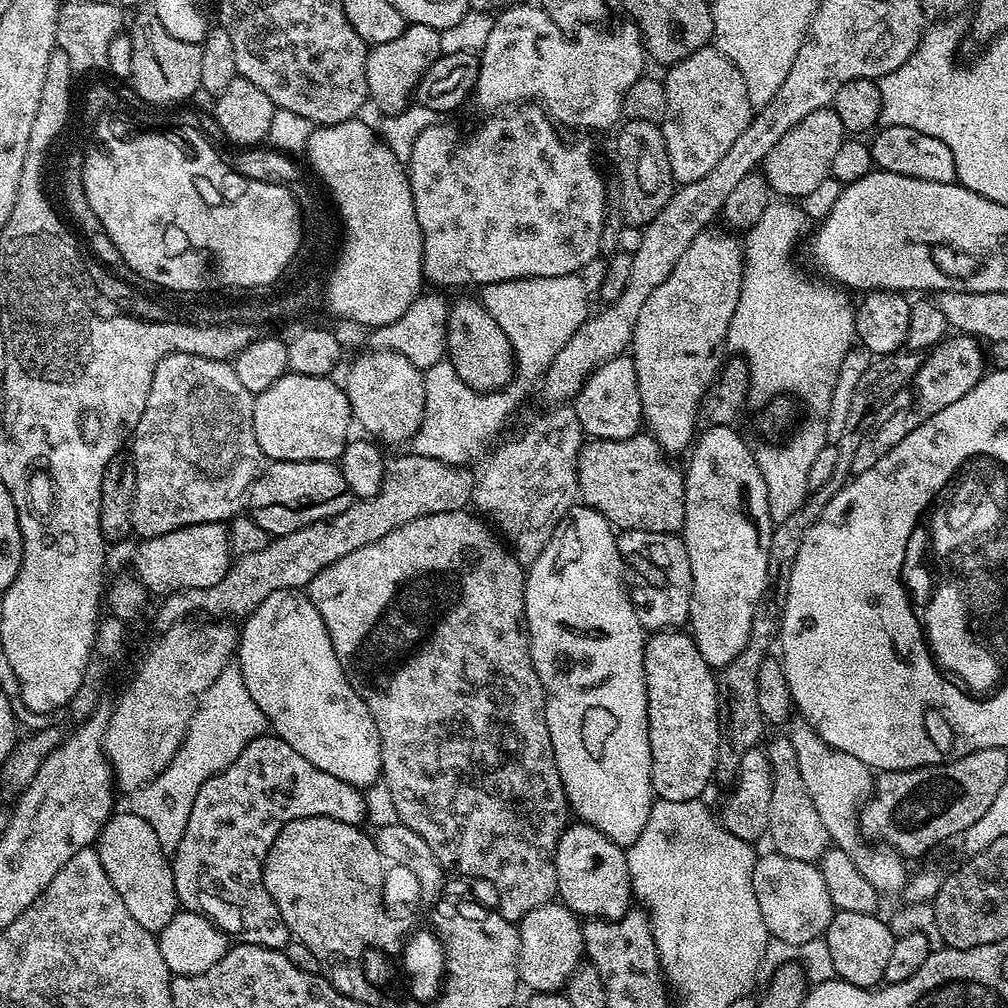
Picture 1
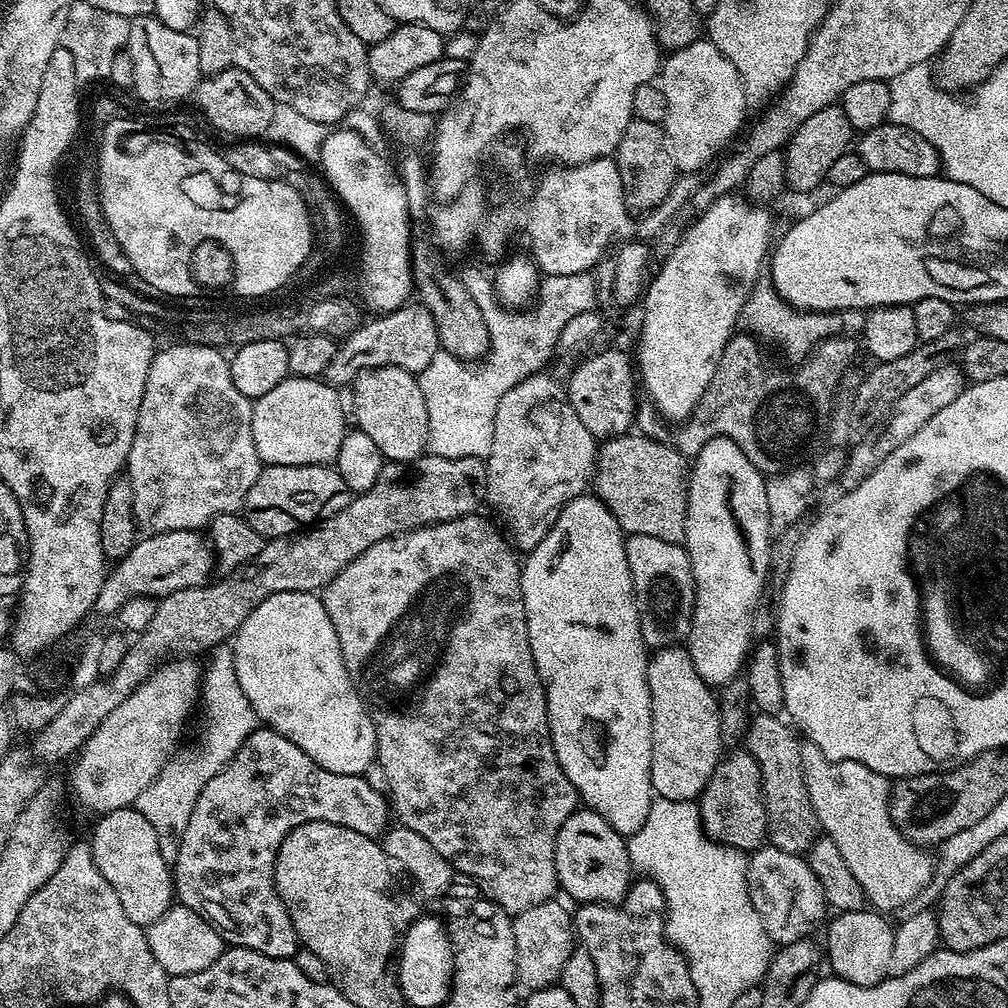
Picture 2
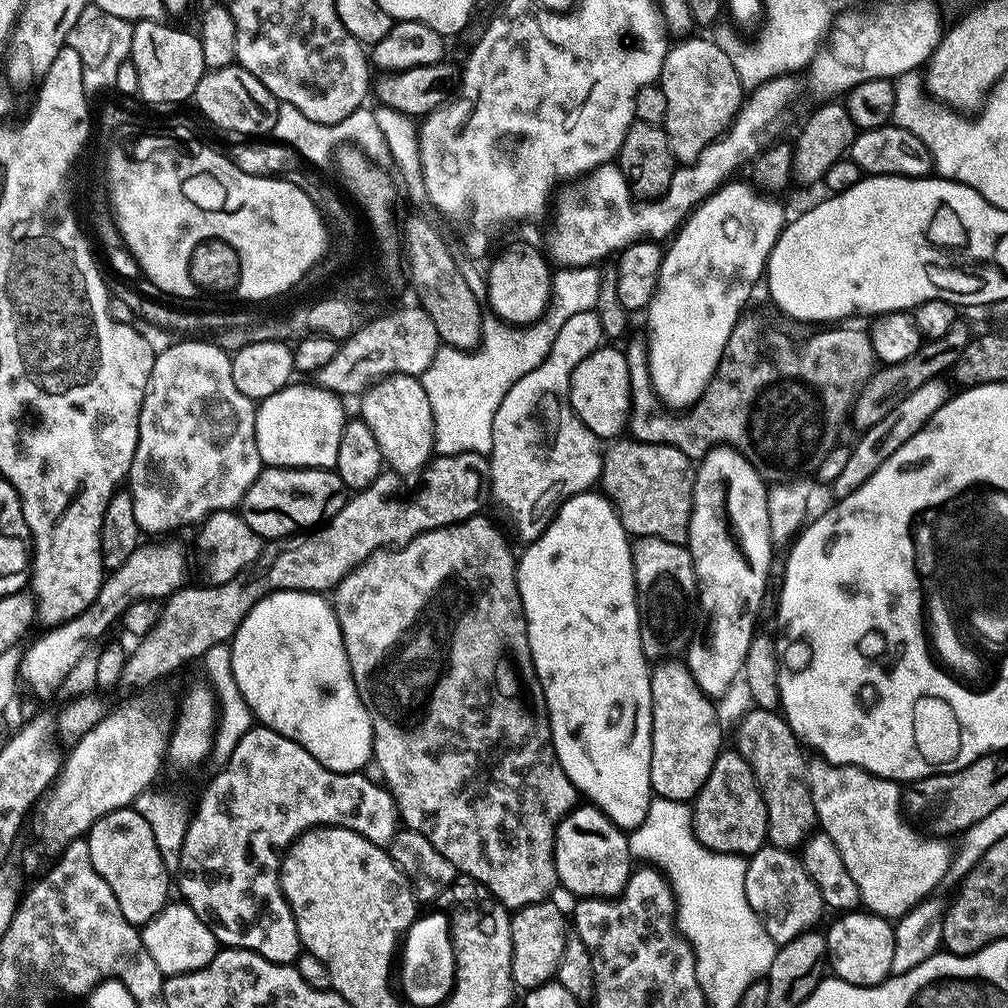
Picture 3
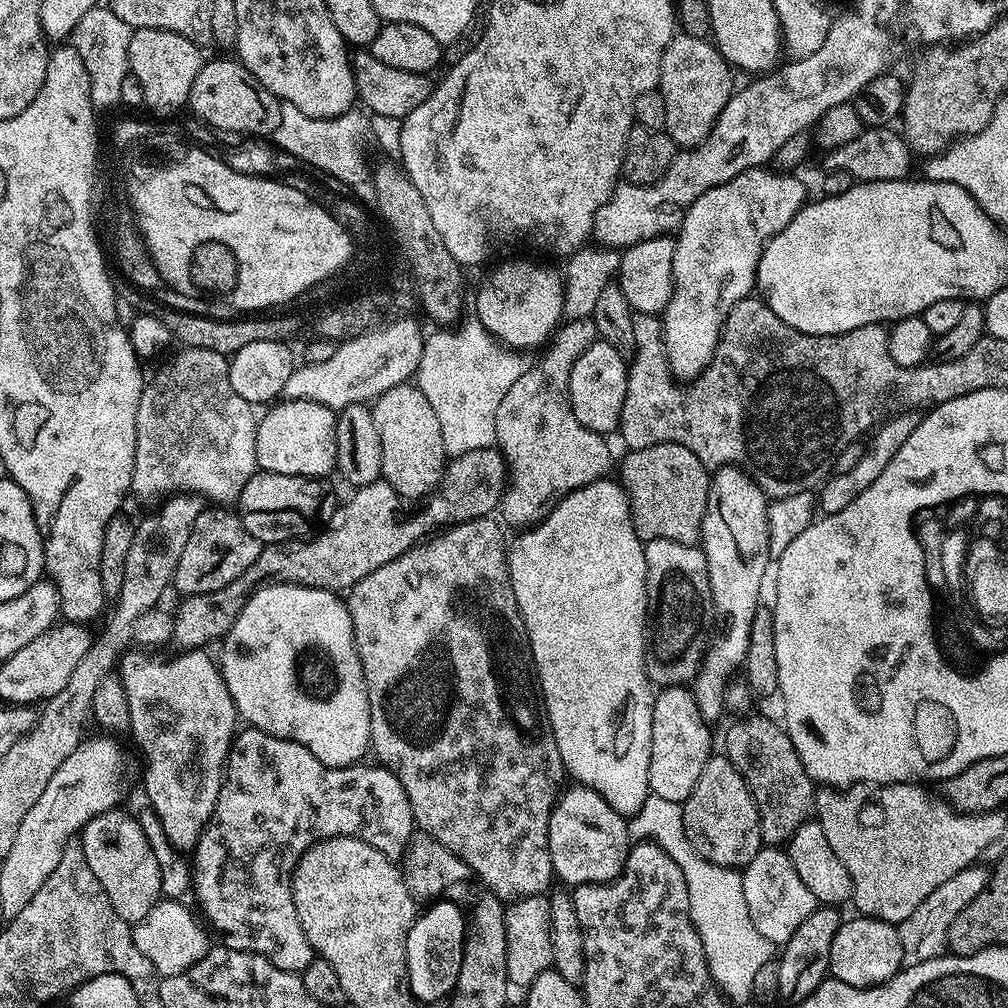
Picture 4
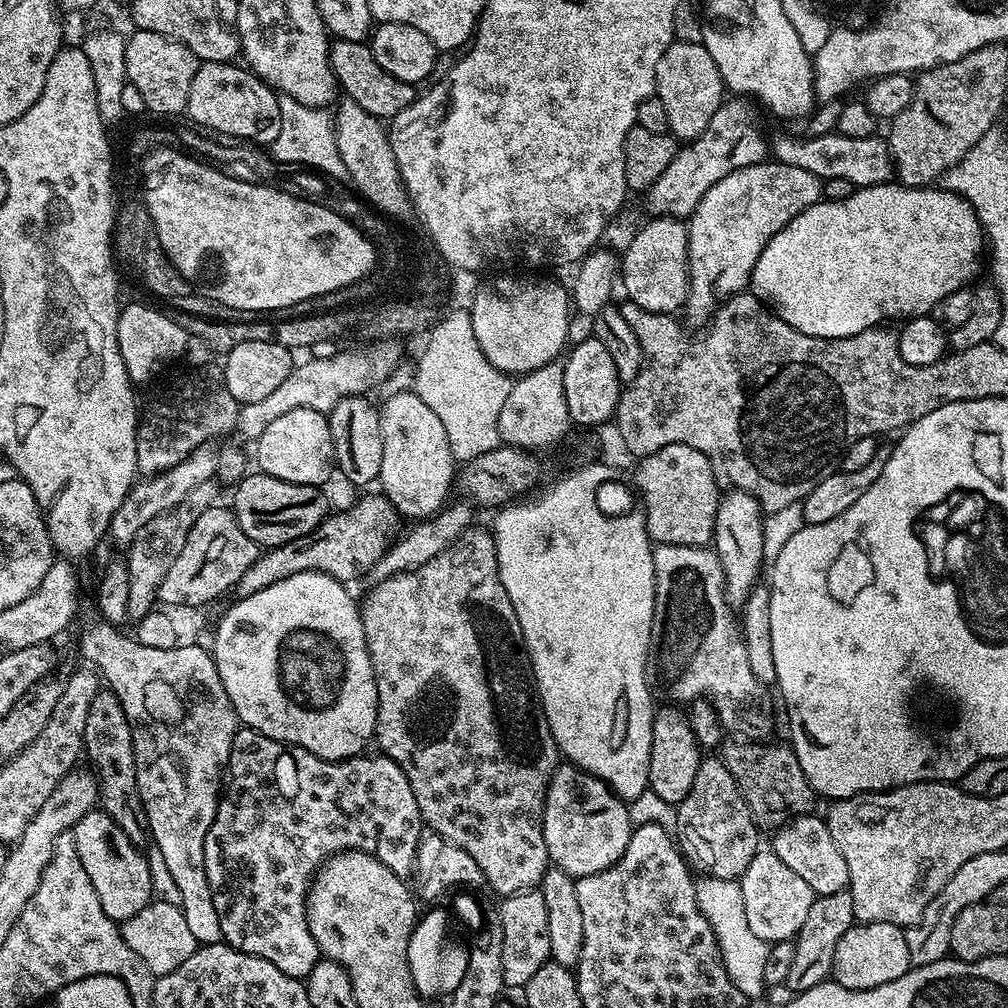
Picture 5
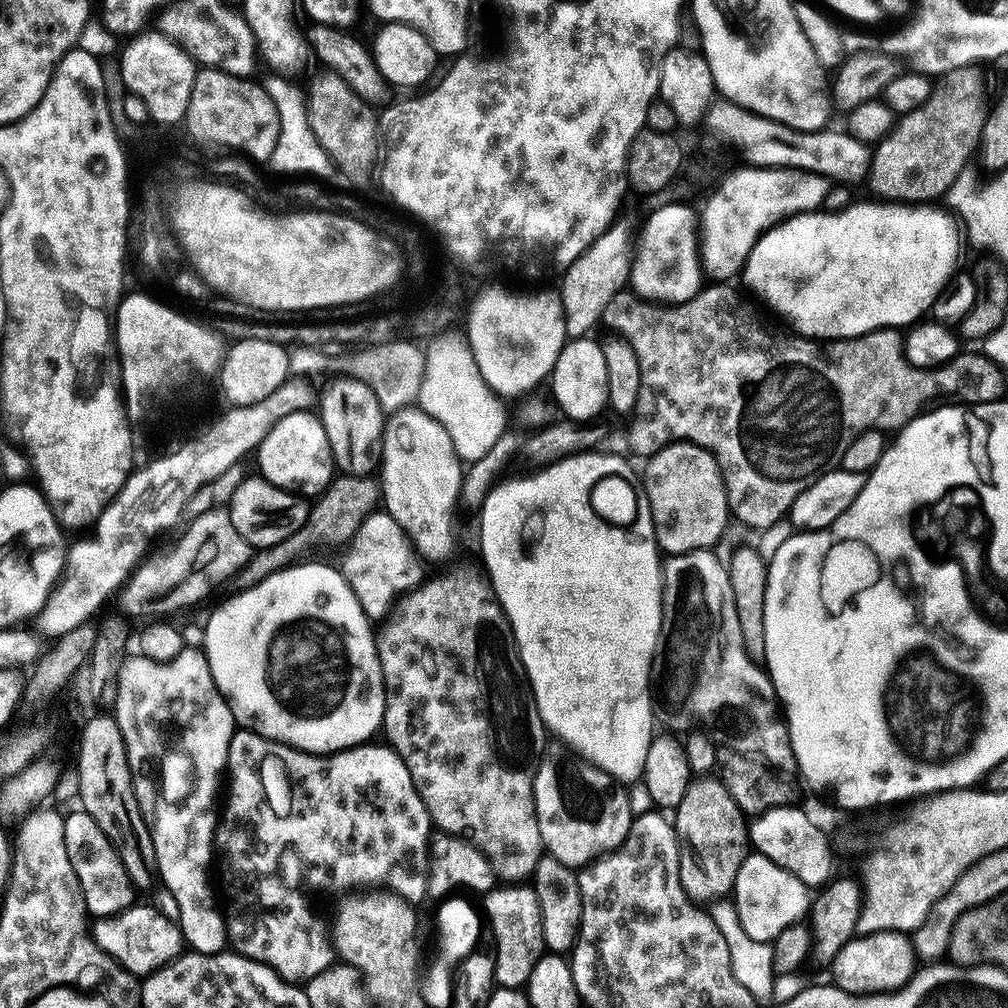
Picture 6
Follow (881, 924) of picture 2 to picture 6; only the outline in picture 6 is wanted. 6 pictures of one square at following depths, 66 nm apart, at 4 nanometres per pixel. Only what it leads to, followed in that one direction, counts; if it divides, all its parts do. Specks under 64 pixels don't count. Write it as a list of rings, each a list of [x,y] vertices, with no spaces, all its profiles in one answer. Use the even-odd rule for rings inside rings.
[[[866,932],[853,936],[851,940],[846,942],[846,946],[842,946],[842,950],[838,950],[838,954],[830,965],[830,971],[832,971],[830,980],[835,987],[855,996],[875,996],[877,992],[895,992],[912,977],[917,967],[918,957],[912,949],[911,939],[905,933]]]

